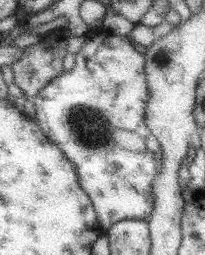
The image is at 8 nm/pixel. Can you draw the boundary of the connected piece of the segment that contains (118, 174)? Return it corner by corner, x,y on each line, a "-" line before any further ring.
92,30
86,34
84,40
84,47
76,54
75,66
50,82
33,102
36,120
42,130
75,164
81,186
95,204
100,225
106,233
110,227
125,219
149,220
154,209
152,183
162,170
163,150
147,122
150,87
144,49
136,45
130,37
118,36
112,32

